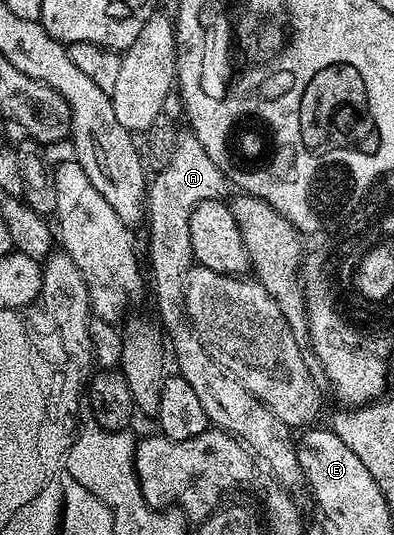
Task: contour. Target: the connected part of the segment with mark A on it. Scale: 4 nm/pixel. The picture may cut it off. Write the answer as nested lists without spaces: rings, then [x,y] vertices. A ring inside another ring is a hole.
[[[191,129],[177,130],[174,153],[170,161],[157,171],[160,172],[156,176],[151,176],[146,200],[148,267],[152,270],[152,291],[156,294],[156,307],[160,310],[159,322],[170,344],[171,354],[172,351],[176,354],[179,378],[194,389],[213,428],[226,431],[240,440],[285,491],[296,493],[299,487],[305,486],[305,481],[298,465],[293,428],[286,426],[261,399],[250,394],[233,375],[212,360],[196,336],[196,330],[189,323],[184,309],[184,286],[188,271],[194,266],[190,245],[190,213],[202,201],[223,200],[230,191],[228,178],[222,169],[218,169],[218,165],[214,165],[214,161],[210,161],[210,157],[206,157],[202,141],[198,141]]]

